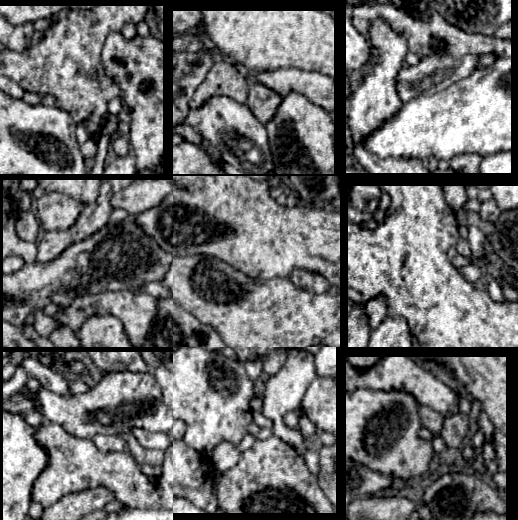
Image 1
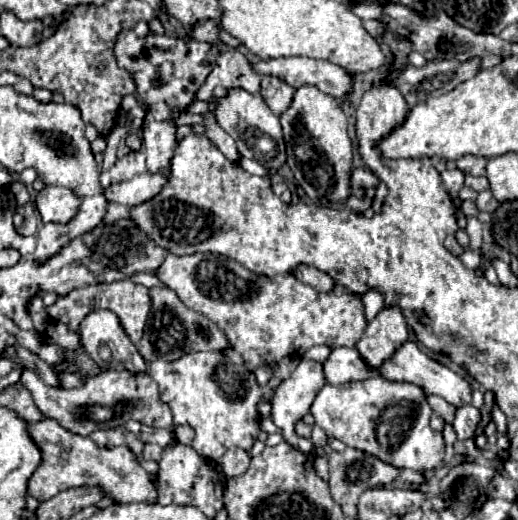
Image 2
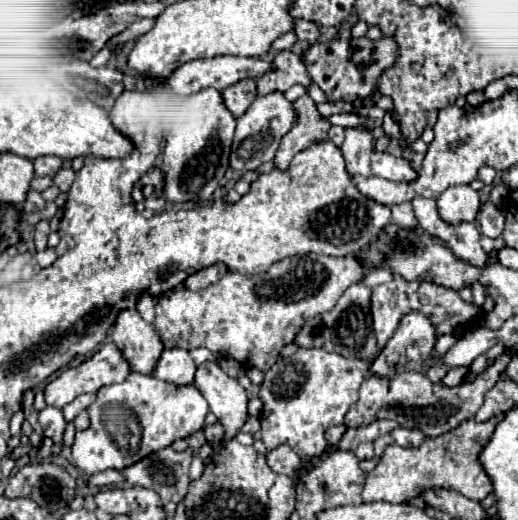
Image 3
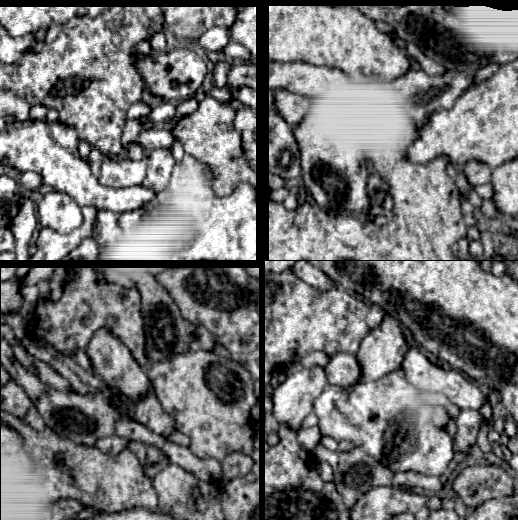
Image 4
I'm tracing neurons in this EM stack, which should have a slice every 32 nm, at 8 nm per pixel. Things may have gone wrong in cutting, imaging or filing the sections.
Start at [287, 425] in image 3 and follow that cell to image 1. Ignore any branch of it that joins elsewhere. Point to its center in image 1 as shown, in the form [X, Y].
[212, 394]

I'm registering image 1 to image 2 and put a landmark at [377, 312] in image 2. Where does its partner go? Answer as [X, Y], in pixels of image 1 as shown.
[380, 324]

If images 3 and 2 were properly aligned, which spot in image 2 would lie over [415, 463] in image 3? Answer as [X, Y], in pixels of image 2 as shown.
[102, 463]

